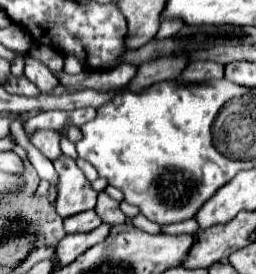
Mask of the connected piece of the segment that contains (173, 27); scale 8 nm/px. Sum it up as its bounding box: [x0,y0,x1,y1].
[157,17,183,39]

